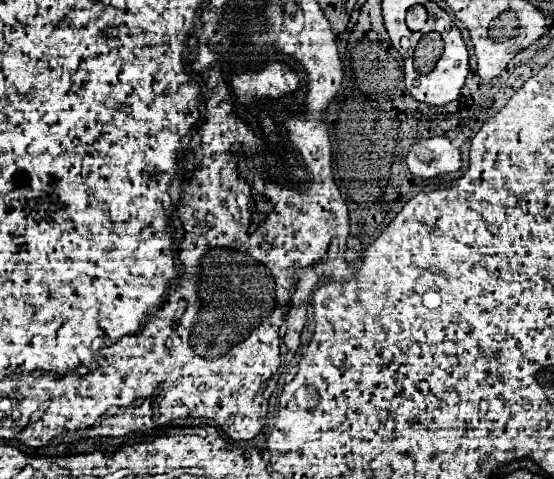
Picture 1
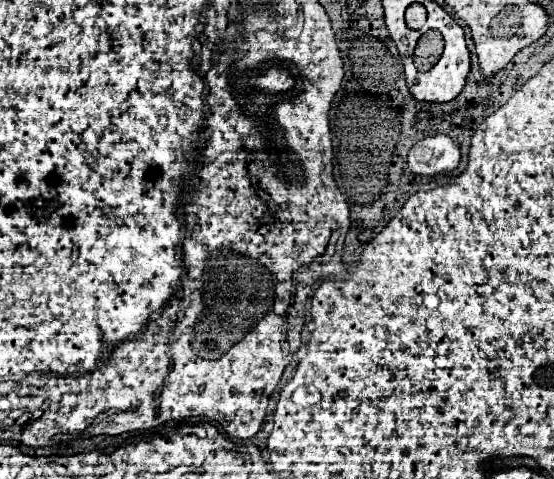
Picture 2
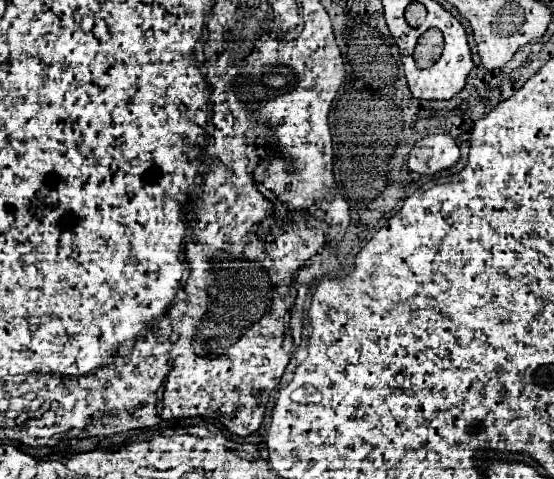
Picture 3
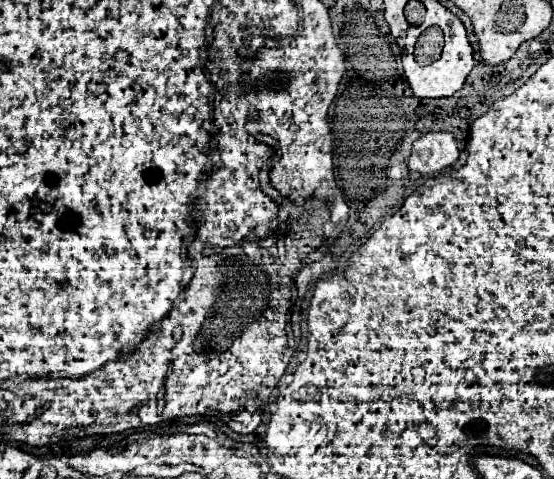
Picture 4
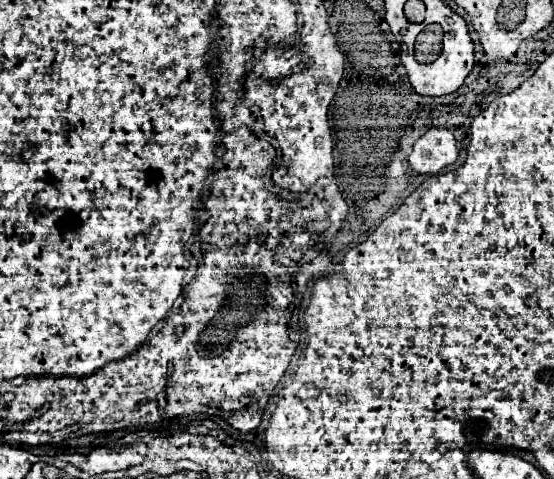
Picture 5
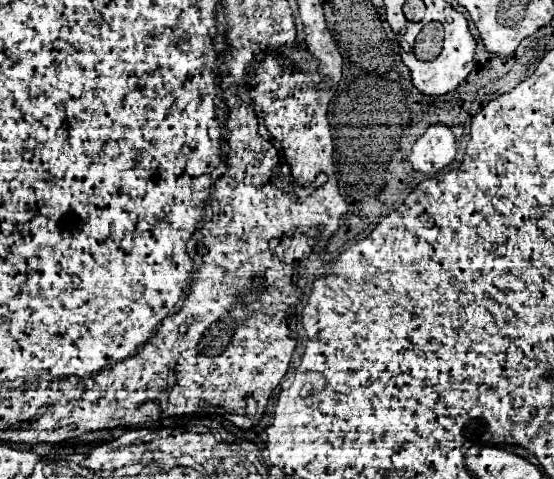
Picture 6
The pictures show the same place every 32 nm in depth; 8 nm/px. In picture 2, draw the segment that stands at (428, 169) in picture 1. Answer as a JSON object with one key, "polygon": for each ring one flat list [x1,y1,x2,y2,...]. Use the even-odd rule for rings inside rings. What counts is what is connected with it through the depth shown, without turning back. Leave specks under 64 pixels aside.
{"polygon":[[444,134,428,136,416,142,408,154,408,168,420,176,450,172,460,162,460,148]]}

